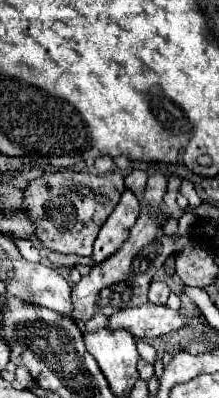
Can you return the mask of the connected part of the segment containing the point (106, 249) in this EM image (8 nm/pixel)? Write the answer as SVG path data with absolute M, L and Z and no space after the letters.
M124 191L118 207L112 211L112 215L108 217L108 221L104 223L104 227L100 229L94 241L94 251L90 255L94 265L108 259L108 255L114 255L124 245L124 241L128 239L130 227L138 219L138 211L140 211L140 205L136 195L132 191Z

